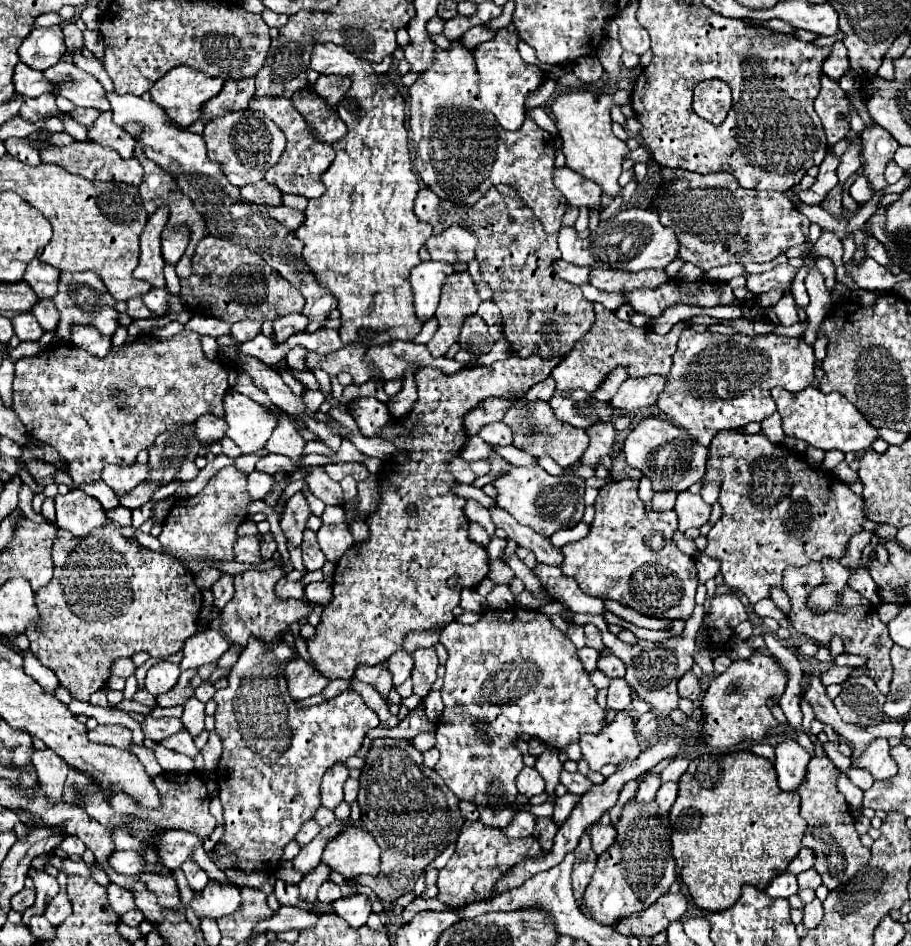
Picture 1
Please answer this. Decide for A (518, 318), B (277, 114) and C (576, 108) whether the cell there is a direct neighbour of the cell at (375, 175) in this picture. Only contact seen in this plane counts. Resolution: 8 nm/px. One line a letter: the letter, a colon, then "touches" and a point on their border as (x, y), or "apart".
A: touches (416, 213)
B: touches (324, 172)
C: apart

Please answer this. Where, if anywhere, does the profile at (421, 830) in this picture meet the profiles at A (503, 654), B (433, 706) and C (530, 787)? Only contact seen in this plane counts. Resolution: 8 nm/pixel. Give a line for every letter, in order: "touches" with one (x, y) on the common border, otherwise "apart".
A: touches (446, 784)
B: apart
C: apart

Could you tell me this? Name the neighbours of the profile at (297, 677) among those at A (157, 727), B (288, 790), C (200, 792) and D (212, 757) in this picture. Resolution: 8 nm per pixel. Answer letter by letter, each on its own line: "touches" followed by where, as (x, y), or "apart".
A: apart
B: touches (287, 680)
C: apart
D: apart

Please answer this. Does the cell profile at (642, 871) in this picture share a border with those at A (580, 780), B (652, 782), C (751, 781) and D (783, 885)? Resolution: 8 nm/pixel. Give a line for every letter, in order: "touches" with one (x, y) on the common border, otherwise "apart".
A: apart
B: touches (643, 801)
C: touches (671, 842)
D: apart

